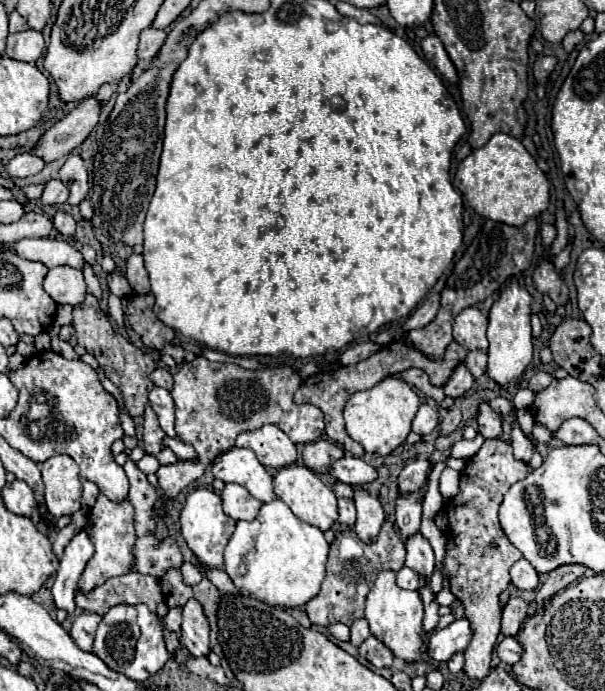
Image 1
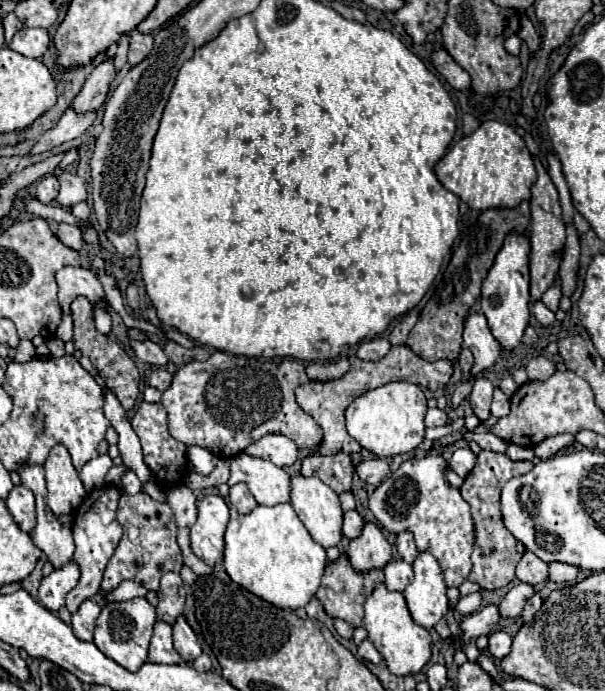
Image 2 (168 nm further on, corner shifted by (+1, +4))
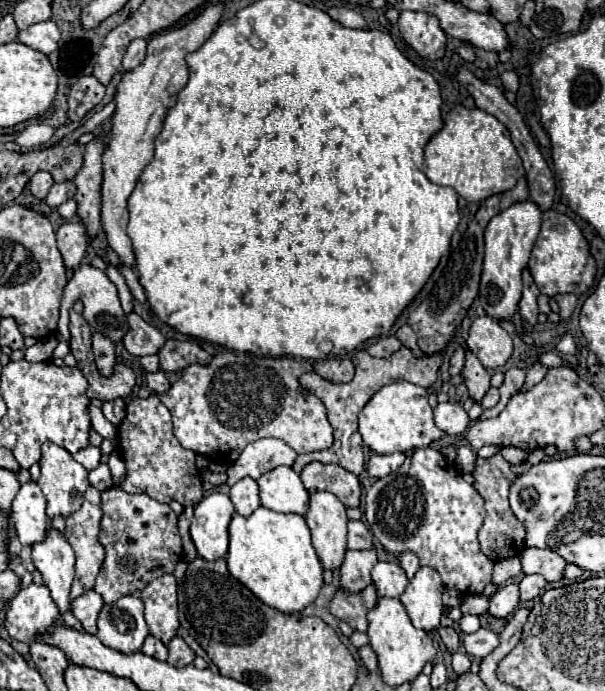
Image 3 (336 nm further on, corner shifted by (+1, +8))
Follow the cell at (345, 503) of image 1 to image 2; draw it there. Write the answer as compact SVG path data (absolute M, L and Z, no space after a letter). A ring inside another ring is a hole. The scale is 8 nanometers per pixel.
M355 510L345 512L345 516L343 516L343 534L345 534L347 540L353 540L353 538L361 536L363 526L365 526L365 522L359 516L359 512L355 512Z

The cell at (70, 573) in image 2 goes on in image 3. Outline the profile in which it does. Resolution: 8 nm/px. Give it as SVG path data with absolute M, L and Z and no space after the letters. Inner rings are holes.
M29 584L9 602L3 626L9 638L31 642L35 636L43 634L59 616L61 612L49 594L49 588L45 584Z

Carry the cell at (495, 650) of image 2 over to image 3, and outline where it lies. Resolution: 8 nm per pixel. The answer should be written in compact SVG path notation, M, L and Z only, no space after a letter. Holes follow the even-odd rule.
M479 628L475 634L467 634L463 638L465 652L475 658L489 656L497 648L497 642L499 642L499 636L489 628Z

